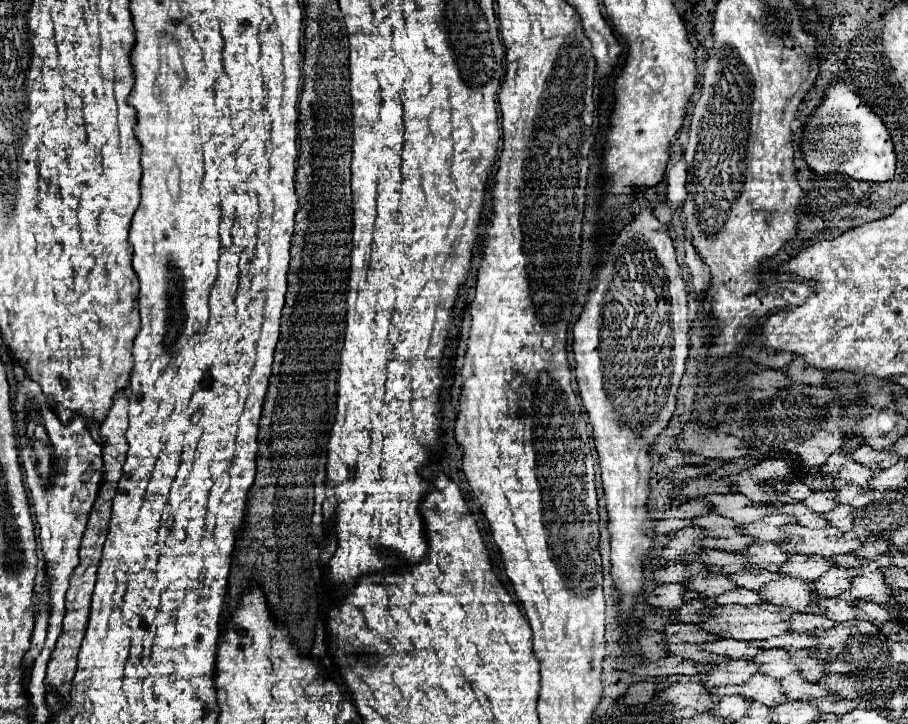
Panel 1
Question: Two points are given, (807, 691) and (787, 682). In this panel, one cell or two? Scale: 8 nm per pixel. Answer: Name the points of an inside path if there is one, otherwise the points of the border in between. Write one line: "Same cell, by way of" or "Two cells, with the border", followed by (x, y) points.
Same cell, by way of (797, 688)

